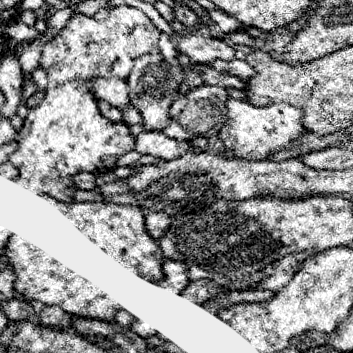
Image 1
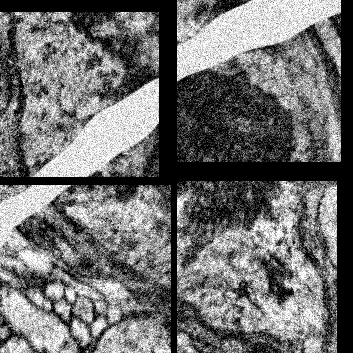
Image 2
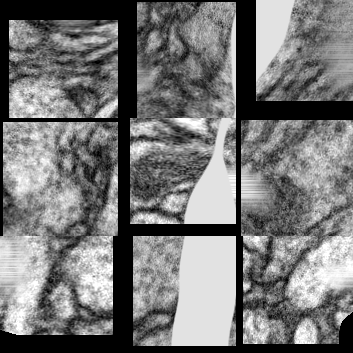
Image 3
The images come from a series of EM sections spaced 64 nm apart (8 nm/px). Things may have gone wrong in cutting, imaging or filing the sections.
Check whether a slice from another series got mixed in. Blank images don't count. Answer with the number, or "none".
2

